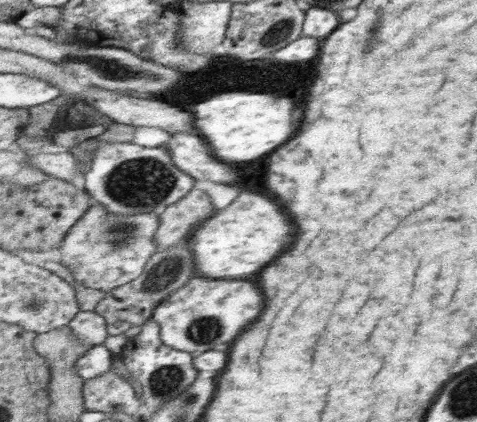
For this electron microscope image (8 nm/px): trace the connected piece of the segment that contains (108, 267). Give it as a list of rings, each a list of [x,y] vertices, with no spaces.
[[[95,205],[68,231],[61,249],[61,262],[71,269],[77,281],[87,287],[108,292],[116,287],[134,282],[145,270],[147,263],[158,252],[155,236],[161,223],[155,212],[135,215],[117,215],[107,211],[105,205]]]

